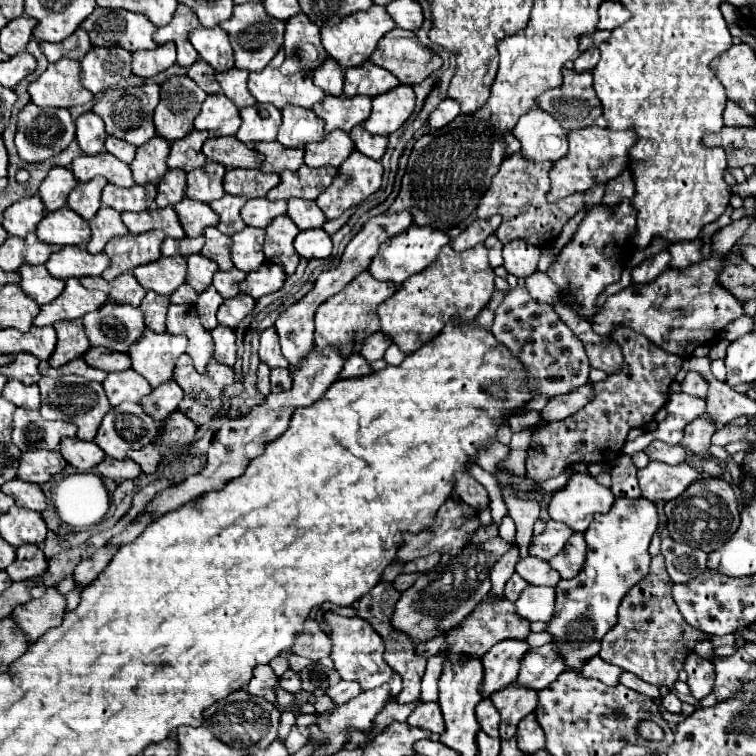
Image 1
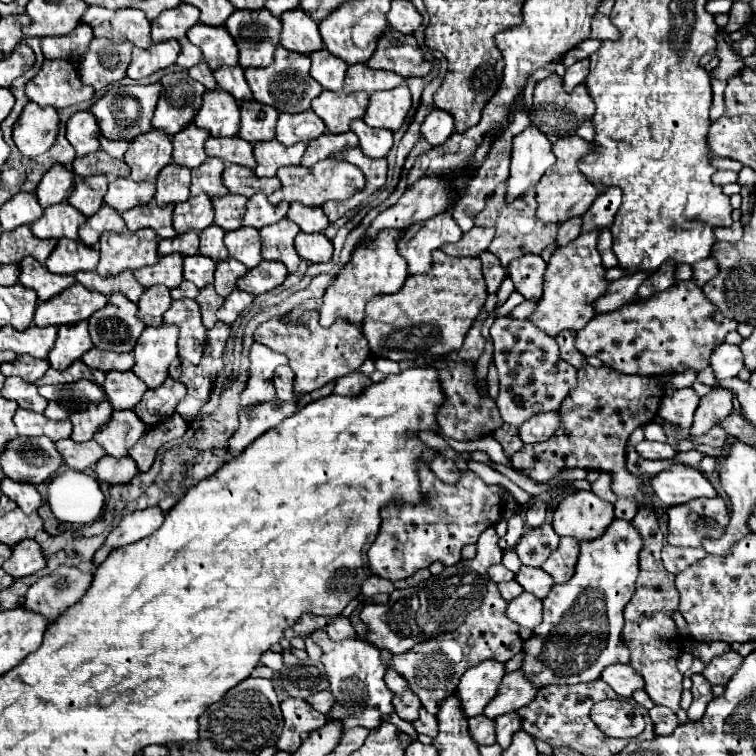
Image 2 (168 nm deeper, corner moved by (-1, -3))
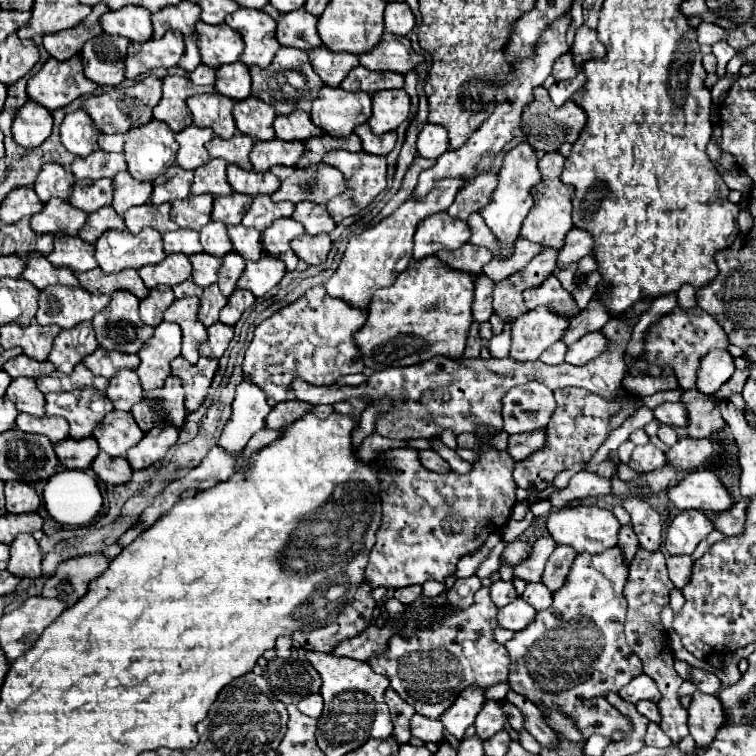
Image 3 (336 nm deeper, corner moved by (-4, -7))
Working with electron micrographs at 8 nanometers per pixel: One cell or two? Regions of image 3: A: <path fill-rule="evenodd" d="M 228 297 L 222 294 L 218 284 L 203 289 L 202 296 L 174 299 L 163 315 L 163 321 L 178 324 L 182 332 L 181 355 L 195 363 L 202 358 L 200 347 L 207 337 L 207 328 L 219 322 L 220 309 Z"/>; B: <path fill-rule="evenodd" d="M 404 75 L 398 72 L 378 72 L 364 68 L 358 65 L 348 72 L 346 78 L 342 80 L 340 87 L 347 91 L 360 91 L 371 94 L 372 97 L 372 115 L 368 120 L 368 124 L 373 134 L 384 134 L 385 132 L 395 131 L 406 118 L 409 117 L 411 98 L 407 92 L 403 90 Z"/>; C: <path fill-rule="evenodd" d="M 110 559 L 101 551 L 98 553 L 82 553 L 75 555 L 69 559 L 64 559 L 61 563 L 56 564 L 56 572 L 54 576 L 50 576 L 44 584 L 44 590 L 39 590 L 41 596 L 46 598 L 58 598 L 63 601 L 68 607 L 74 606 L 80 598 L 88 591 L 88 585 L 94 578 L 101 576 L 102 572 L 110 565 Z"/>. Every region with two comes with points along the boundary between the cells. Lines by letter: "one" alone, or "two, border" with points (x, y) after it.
A: two, border (199, 296), (197, 315), (199, 321), (206, 328)
B: two, border (402, 88), (381, 89), (374, 91), (371, 95)
C: one

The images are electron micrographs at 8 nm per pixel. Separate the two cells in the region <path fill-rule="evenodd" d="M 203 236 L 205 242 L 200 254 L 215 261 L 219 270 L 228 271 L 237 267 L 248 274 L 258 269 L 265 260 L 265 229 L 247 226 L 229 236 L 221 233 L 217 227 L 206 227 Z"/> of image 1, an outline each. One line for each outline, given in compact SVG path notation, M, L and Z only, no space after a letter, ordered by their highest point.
M244 227L239 233L231 235L230 256L237 269L248 274L258 269L265 260L265 229Z
M206 227L203 236L205 242L200 251L203 257L215 261L222 271L235 267L230 256L231 236L221 233L217 227Z

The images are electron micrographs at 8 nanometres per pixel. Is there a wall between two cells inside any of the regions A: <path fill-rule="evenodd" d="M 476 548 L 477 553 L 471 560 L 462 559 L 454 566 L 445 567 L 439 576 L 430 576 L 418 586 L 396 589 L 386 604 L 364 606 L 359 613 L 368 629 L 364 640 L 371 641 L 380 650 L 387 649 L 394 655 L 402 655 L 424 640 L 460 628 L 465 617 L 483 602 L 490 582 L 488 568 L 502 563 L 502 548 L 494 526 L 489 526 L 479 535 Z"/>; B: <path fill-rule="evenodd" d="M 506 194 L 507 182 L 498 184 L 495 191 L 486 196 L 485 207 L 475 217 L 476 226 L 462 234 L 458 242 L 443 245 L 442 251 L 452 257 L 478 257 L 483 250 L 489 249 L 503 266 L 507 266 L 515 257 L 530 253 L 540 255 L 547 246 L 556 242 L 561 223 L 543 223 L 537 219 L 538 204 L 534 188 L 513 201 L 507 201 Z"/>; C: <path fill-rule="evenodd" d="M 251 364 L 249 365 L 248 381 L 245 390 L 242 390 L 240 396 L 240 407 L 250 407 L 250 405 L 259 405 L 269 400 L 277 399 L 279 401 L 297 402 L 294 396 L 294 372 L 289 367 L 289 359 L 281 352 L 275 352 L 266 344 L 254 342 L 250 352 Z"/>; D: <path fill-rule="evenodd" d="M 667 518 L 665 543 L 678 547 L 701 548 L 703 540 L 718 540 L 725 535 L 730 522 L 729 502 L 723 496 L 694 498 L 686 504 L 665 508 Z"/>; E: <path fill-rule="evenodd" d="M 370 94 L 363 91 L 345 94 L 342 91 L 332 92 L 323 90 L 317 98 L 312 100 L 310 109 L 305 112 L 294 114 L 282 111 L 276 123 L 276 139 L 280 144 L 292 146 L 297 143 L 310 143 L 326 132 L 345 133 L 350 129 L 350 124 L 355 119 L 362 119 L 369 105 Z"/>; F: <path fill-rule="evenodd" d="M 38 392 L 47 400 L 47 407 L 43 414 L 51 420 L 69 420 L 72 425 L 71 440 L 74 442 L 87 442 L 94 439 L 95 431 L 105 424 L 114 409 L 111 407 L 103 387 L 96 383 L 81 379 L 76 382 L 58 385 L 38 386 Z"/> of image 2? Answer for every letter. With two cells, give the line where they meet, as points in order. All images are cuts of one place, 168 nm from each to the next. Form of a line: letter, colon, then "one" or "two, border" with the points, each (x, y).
A: one
B: two, border (476, 226), (491, 226), (494, 229), (494, 235), (488, 248)
C: two, border (287, 365), (279, 365), (272, 375), (272, 385), (276, 398)
D: one
E: two, border (310, 108), (324, 123), (327, 131)
F: one

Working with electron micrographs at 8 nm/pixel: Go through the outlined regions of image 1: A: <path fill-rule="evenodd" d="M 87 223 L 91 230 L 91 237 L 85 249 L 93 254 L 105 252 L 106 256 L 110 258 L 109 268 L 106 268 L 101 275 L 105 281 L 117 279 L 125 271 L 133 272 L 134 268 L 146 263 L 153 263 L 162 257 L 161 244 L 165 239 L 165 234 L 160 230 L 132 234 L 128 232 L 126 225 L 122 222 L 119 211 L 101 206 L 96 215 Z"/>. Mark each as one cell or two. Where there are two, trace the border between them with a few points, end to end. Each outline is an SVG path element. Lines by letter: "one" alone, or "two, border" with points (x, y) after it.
A: two, border (128, 232), (110, 238), (104, 245), (104, 251)

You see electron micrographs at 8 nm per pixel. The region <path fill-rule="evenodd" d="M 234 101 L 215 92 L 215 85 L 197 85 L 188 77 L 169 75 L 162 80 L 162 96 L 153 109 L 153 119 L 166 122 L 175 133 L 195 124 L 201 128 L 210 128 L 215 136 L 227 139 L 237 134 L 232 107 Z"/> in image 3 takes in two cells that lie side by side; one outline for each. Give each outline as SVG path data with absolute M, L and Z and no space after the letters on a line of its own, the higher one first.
M169 75L162 80L162 96L159 104L153 109L153 119L166 122L168 127L175 133L181 132L182 129L193 124L193 117L191 115L190 107L187 104L189 96L213 93L215 85L197 85L191 83L188 77Z
M217 92L189 96L193 123L201 128L210 128L215 136L227 139L237 134L232 107L234 101Z

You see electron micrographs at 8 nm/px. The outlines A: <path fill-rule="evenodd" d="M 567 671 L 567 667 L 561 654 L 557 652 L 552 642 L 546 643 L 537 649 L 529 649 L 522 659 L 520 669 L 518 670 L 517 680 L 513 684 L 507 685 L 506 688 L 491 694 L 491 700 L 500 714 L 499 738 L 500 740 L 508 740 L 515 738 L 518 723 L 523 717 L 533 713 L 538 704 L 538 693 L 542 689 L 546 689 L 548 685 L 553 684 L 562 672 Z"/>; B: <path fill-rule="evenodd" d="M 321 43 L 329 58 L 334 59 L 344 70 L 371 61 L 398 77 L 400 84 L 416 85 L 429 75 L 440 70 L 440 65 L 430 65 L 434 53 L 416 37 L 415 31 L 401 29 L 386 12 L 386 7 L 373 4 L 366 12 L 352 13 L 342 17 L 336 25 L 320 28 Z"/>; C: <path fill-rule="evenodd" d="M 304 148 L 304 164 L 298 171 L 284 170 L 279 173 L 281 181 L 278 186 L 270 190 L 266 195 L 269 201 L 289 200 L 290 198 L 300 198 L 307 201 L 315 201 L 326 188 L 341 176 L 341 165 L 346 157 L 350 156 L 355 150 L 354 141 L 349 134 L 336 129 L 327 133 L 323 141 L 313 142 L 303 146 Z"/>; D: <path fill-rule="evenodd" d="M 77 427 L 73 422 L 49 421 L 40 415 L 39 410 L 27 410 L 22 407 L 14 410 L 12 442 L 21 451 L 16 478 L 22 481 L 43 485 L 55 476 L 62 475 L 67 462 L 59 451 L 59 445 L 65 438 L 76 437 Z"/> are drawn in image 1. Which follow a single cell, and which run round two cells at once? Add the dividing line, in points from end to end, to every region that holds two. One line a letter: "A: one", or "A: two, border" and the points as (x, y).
A: two, border (513, 684), (532, 688), (536, 692)
B: two, border (397, 26), (386, 32), (379, 39), (369, 56), (369, 60)
C: two, border (304, 164), (313, 167), (333, 164), (338, 167)
D: two, border (58, 450), (34, 448), (21, 452)

